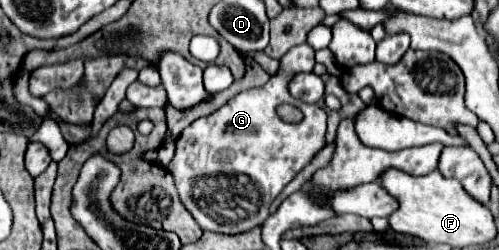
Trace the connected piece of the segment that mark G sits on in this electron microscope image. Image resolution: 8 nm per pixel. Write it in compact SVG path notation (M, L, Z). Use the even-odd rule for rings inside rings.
M309 44L293 46L281 58L281 70L277 76L269 78L265 86L255 90L245 90L235 94L227 104L215 110L209 116L197 118L179 134L175 142L175 156L169 162L167 170L175 180L177 194L189 214L195 218L203 232L219 232L219 234L243 234L257 226L261 226L269 216L269 206L275 196L293 180L293 176L307 166L313 156L325 146L325 130L327 130L327 114L315 106L305 104L287 94L287 82L295 72L311 72L315 66L313 58L315 50ZM279 104L291 104L303 112L303 120L297 124L289 124L281 120L277 114Z

